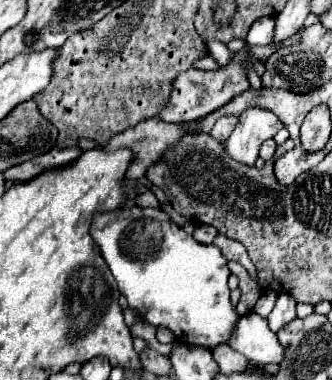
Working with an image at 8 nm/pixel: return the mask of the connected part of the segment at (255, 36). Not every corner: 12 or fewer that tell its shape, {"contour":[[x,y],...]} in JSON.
{"contour":[[264,16],[248,32],[250,46],[274,38],[274,18]]}

